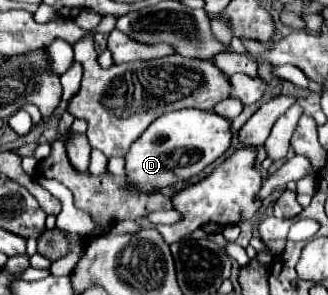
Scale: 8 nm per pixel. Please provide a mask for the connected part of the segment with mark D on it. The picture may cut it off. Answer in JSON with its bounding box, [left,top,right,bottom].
[126,108,232,190]

